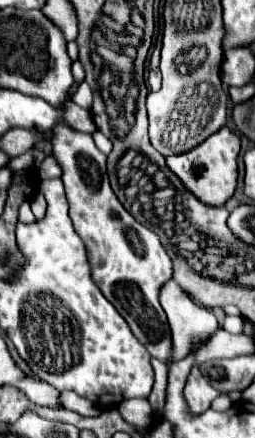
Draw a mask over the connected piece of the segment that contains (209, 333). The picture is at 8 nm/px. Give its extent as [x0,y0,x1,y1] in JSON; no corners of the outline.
[161,279,219,363]

